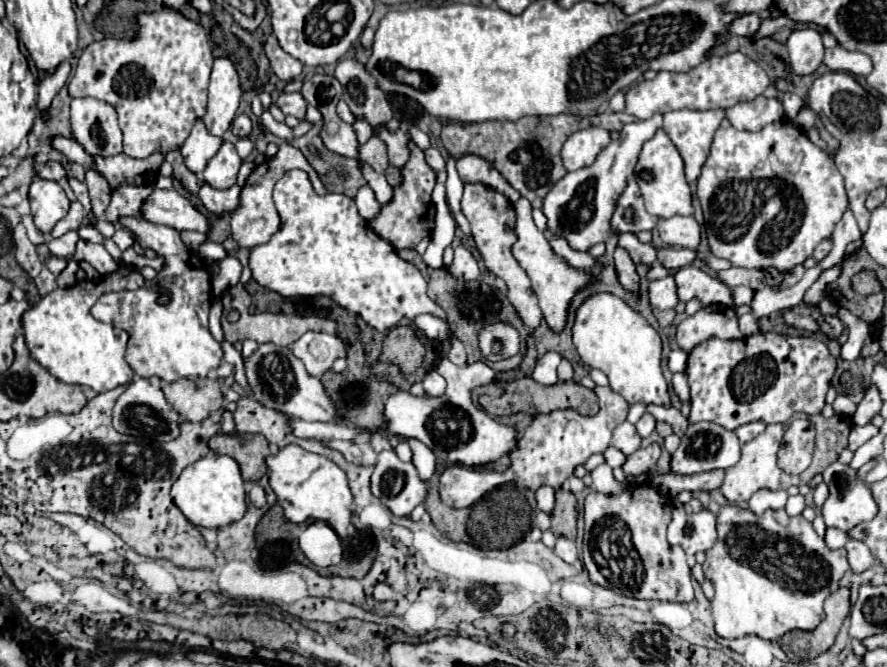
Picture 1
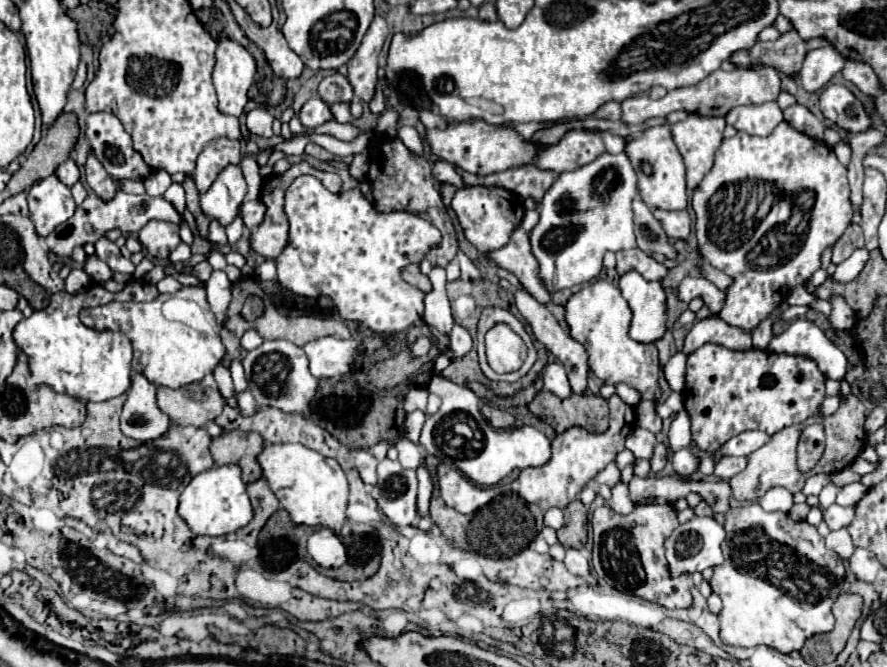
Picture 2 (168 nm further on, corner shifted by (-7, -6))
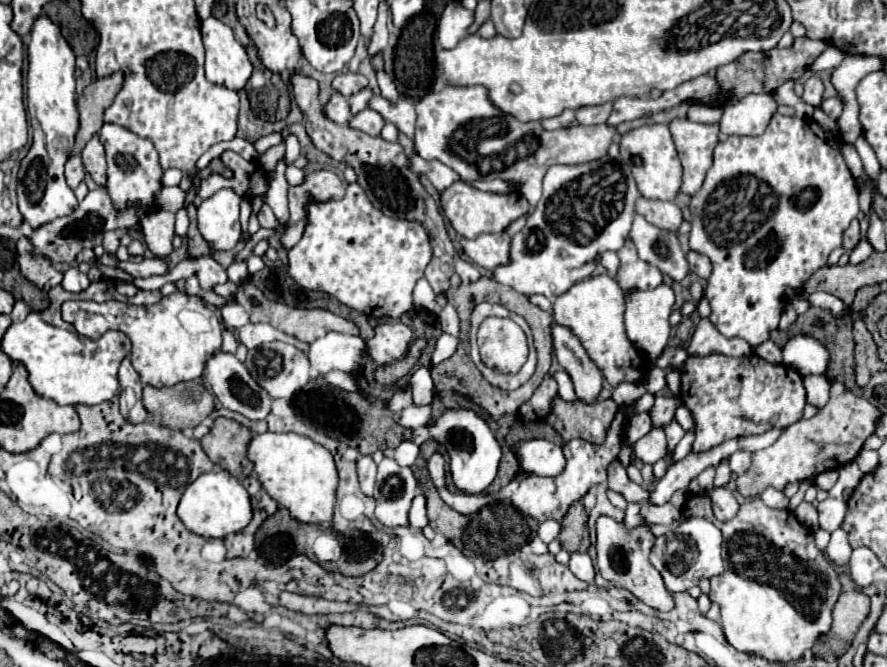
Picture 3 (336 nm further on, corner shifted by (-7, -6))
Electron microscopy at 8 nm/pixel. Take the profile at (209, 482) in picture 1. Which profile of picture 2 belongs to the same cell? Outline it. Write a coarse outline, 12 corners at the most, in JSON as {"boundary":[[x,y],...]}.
{"boundary":[[237,465],[193,477],[179,515],[195,535],[227,535],[253,519]]}

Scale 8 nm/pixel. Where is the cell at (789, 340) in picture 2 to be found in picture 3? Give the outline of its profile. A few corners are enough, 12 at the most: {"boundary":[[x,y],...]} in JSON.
{"boundary":[[813,337],[783,347],[783,363],[801,375],[823,375],[829,353]]}

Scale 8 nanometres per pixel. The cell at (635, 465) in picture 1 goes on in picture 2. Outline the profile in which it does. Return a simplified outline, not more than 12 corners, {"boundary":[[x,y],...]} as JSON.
{"boundary":[[659,443],[651,457],[651,473],[667,463],[667,449]]}

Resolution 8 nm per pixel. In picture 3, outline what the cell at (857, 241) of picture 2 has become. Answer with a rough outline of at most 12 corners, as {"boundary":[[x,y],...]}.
{"boundary":[[853,219],[843,233],[843,247],[859,243],[859,221]]}

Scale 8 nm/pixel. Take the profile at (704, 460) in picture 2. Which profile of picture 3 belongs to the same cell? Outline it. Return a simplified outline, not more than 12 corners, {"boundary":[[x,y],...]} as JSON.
{"boundary":[[727,461],[717,467],[715,487],[725,487],[731,481]]}

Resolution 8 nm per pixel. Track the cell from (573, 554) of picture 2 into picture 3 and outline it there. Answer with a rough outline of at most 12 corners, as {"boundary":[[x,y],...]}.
{"boundary":[[573,553],[569,569],[581,581],[591,583],[595,569],[587,553]]}

